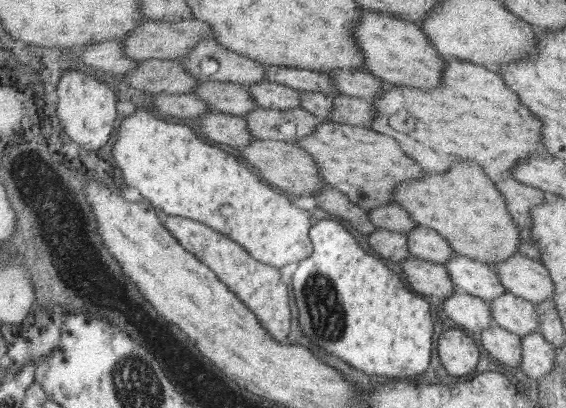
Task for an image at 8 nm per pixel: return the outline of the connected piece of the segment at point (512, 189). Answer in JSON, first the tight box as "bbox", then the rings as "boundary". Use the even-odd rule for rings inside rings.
{"bbox":[495,177,548,261],"boundary":[[[509,177],[497,180],[495,186],[497,186],[497,190],[504,196],[508,213],[515,220],[519,231],[520,244],[518,244],[516,252],[539,261],[540,250],[536,249],[536,246],[532,242],[530,208],[542,202],[548,194],[541,189],[524,185]]]}

